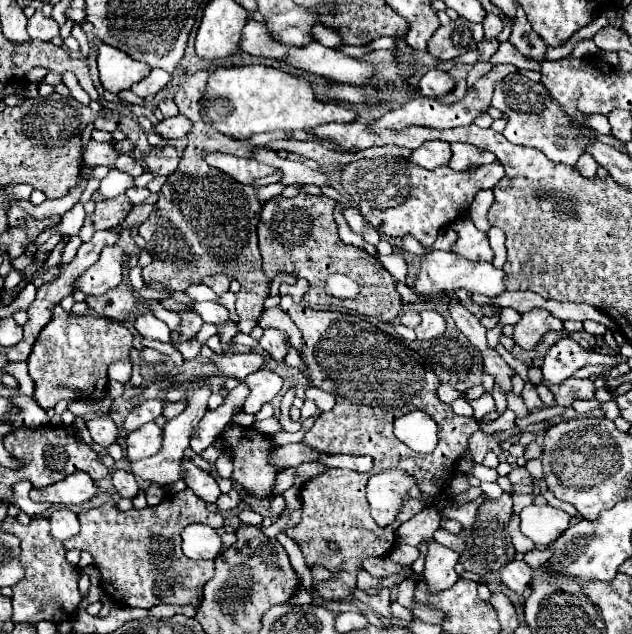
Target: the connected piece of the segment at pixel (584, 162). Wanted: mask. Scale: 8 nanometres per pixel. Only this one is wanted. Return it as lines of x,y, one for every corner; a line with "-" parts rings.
584,153
580,159
578,159
578,165
576,165
576,169
578,169
578,173
582,175
582,177
586,177
586,179
592,179
594,175
596,175
596,169
598,169
598,163
588,155
588,153

